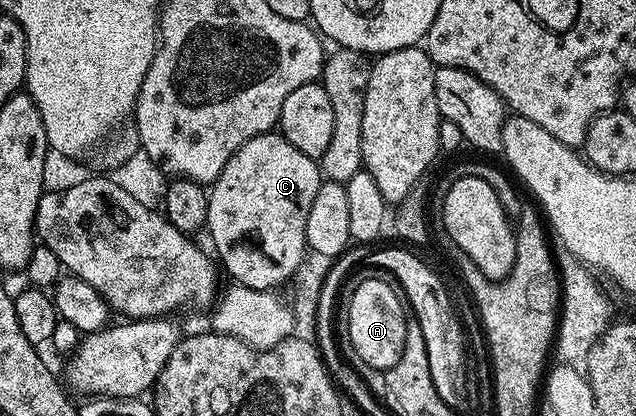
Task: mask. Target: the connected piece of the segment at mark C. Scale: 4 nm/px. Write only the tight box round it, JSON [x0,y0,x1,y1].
[207,131,322,292]

